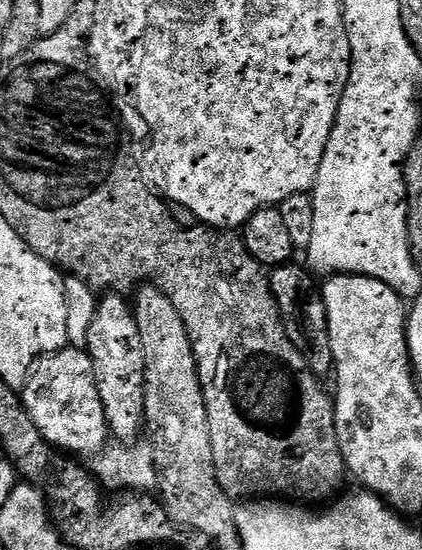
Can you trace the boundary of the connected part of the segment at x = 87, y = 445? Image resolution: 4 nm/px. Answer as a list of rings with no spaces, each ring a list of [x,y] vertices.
[[[68,346],[60,352],[40,356],[35,367],[31,369],[30,376],[27,377],[27,383],[21,389],[21,395],[23,405],[29,410],[33,422],[52,445],[60,444],[71,452],[91,452],[90,454],[98,454],[108,445],[107,415],[95,381],[95,363],[82,347]]]

